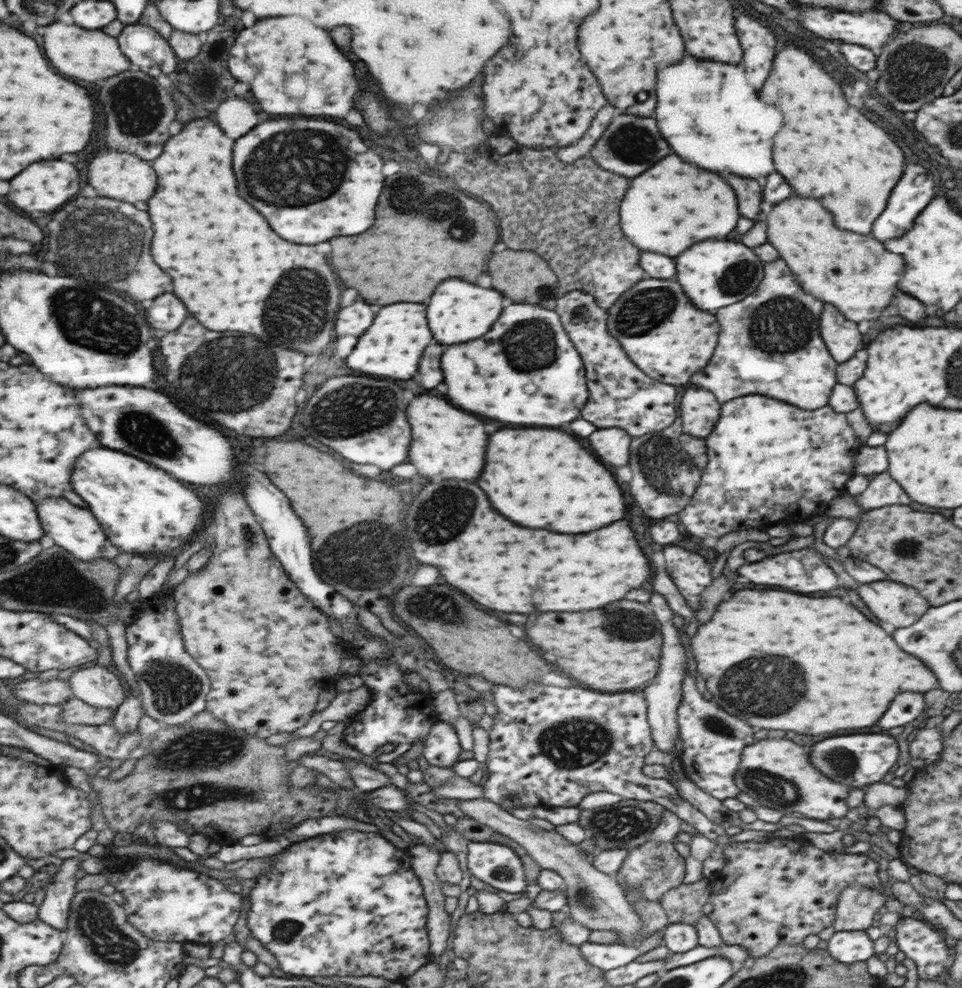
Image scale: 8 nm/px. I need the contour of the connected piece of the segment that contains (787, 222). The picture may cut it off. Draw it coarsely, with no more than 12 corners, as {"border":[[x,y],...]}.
{"border":[[811,198],[765,218],[813,298],[851,322],[891,302],[903,260]]}

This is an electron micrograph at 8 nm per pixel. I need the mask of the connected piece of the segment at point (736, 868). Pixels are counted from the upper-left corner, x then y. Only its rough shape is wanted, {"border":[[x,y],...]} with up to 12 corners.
{"border":[[787,842],[721,848],[707,918],[763,958],[835,922],[877,860]]}

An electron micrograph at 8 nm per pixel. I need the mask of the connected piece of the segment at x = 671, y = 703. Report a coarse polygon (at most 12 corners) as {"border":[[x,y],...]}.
{"border":[[661,594],[649,606],[665,626],[661,678],[645,686],[655,748],[671,754],[685,654]]}

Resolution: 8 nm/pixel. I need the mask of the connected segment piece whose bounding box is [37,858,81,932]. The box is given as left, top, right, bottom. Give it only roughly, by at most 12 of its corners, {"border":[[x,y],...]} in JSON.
{"border":[[65,860],[43,888],[37,920],[69,928],[81,860]]}

